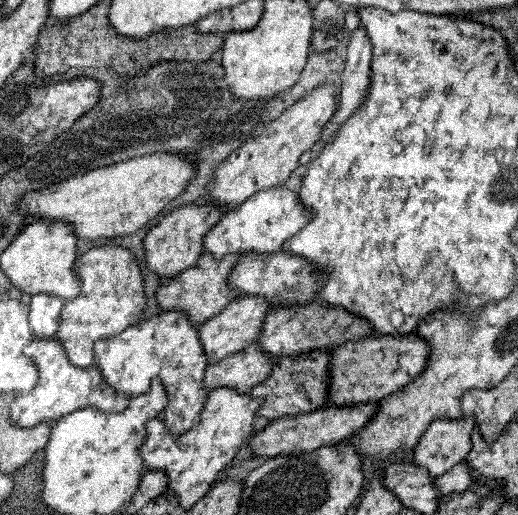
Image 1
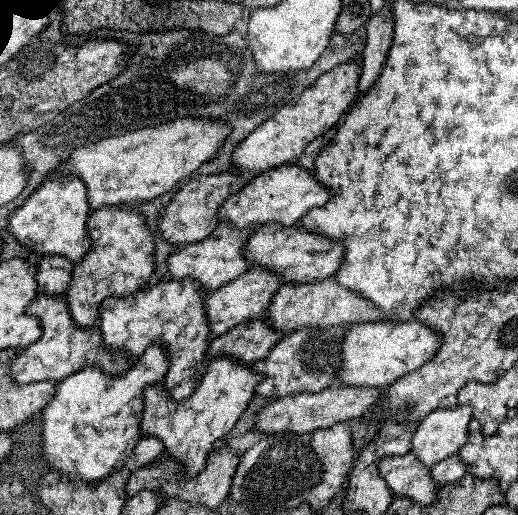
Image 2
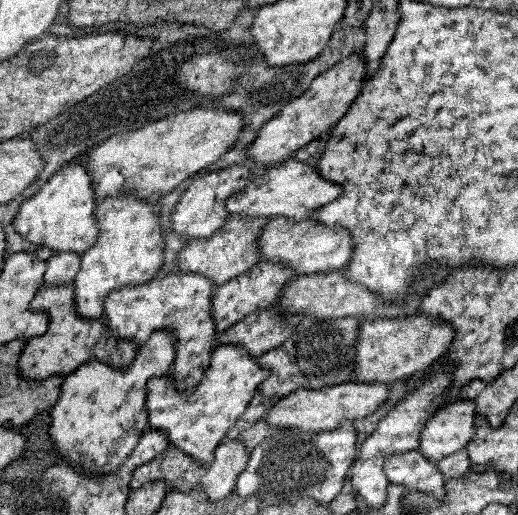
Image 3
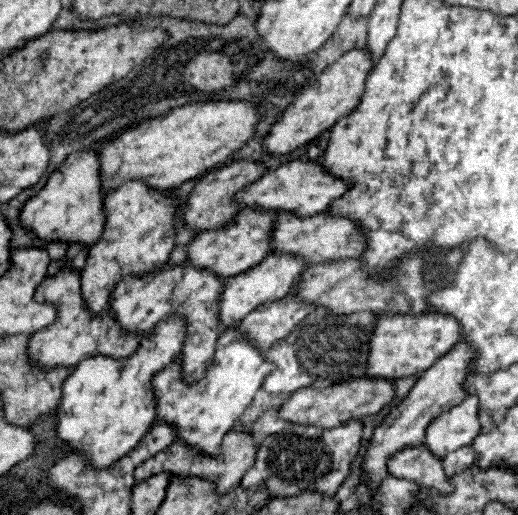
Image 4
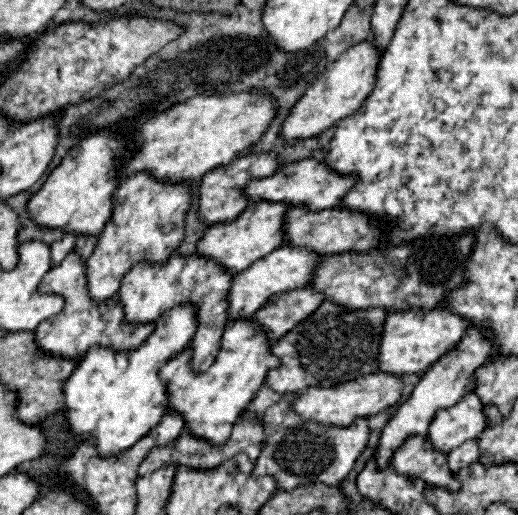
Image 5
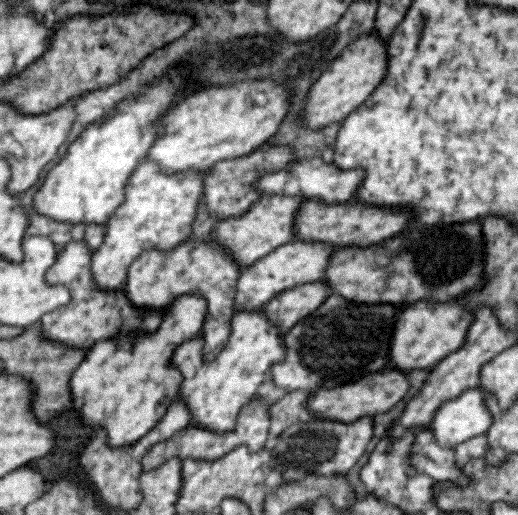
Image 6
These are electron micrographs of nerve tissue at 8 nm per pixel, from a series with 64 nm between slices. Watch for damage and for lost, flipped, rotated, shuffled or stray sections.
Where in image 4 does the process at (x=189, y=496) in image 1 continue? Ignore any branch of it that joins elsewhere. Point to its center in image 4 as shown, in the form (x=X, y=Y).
(x=201, y=414)

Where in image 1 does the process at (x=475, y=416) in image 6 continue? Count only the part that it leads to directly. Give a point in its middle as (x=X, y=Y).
(x=447, y=442)

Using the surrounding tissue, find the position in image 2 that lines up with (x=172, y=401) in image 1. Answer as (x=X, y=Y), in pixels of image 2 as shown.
(x=167, y=375)

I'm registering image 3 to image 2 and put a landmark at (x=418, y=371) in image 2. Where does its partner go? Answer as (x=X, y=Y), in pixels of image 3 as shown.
(x=418, y=371)

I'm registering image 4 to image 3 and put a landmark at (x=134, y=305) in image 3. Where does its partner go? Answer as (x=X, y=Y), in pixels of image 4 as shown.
(x=134, y=305)

